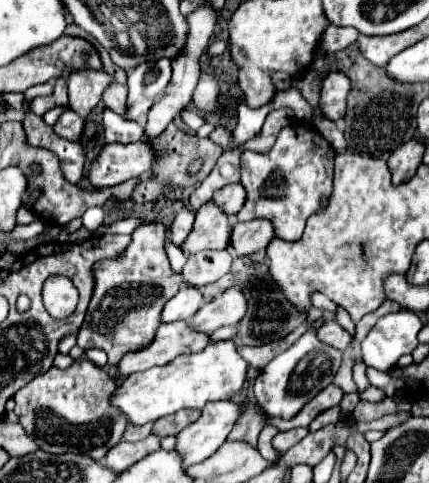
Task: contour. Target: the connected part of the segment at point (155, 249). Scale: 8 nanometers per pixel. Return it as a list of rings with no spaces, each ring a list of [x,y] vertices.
[[[149,222],[133,230],[131,242],[119,260],[103,260],[101,272],[95,272],[95,290],[83,326],[77,332],[77,346],[83,350],[101,348],[109,356],[109,364],[117,364],[127,352],[143,348],[159,328],[159,310],[173,298],[183,278],[169,266],[163,246],[163,224]]]

